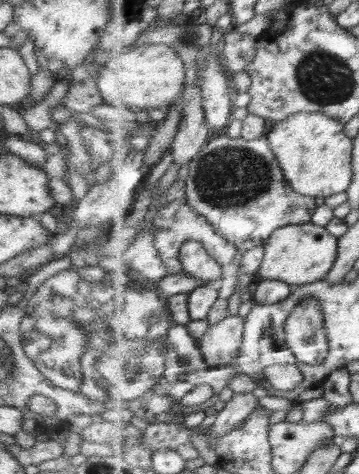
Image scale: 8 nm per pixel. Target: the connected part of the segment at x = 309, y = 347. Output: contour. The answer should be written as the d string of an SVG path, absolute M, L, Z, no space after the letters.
M316 298L301 301L292 312L286 339L300 361L318 365L327 360L332 346L326 333L324 311Z

